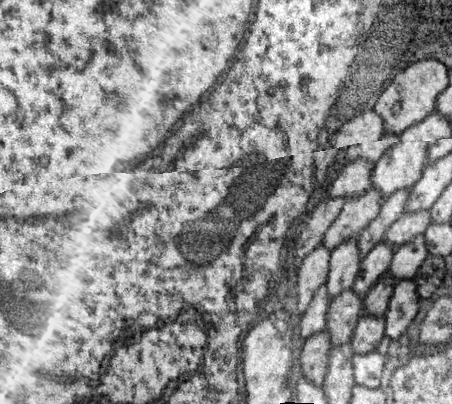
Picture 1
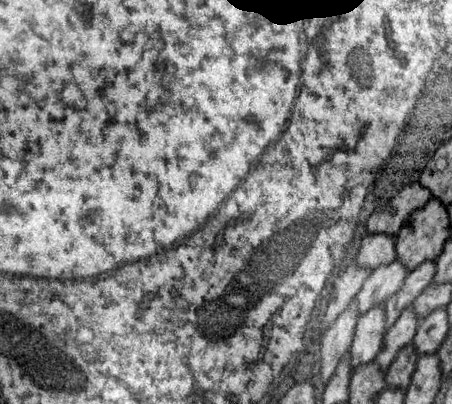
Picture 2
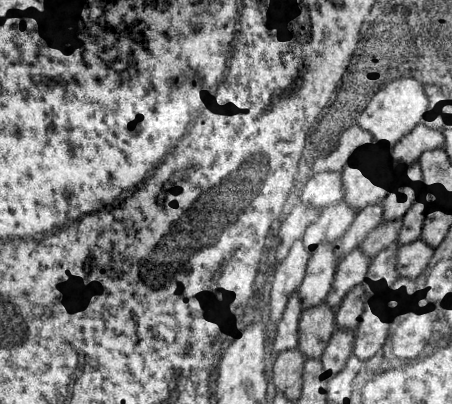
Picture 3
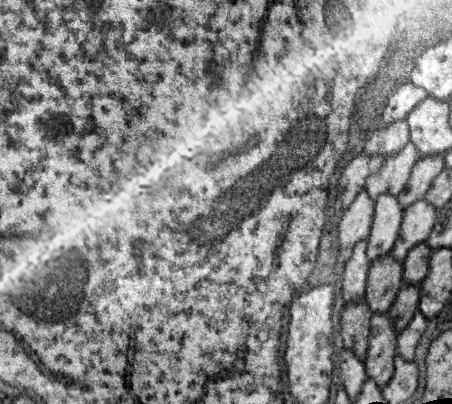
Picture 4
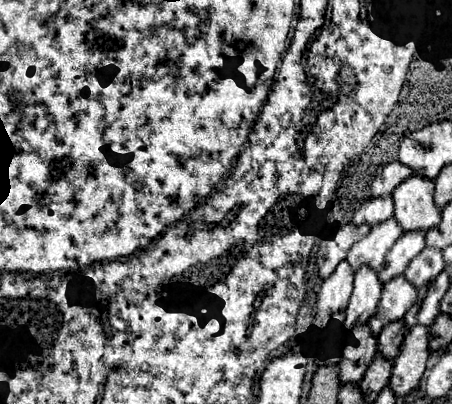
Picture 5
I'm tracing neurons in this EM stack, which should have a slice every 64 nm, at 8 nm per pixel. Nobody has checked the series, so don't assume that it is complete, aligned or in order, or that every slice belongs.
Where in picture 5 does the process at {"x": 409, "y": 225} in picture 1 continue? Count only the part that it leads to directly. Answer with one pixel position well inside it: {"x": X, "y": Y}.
{"x": 430, "y": 263}

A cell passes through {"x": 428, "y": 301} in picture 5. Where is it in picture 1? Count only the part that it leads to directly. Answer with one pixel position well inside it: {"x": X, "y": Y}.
{"x": 408, "y": 260}

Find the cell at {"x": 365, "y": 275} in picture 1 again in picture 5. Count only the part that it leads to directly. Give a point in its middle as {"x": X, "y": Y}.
{"x": 397, "y": 296}

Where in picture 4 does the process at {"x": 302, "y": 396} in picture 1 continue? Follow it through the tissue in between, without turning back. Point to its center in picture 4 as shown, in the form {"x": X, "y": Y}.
{"x": 352, "y": 371}

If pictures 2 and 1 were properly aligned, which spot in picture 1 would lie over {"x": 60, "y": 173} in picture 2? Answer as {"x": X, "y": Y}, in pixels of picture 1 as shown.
{"x": 5, "y": 116}

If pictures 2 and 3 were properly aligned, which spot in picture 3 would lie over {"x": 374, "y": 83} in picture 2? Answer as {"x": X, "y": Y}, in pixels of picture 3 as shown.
{"x": 311, "y": 32}

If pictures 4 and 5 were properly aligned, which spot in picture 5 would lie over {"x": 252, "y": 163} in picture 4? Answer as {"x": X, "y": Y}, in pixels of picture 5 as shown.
{"x": 232, "y": 232}

